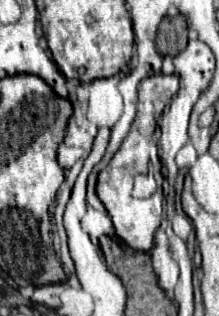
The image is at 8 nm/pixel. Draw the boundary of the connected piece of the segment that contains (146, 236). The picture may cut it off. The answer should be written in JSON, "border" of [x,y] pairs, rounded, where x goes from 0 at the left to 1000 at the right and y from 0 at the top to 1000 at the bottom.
{"border":[[[699,234],[658,247],[630,272],[630,339],[603,392],[603,411],[566,437],[548,475],[521,487],[502,519],[457,544],[438,608],[466,646],[484,652],[530,741],[594,778],[648,797],[676,797],[703,778],[703,734],[740,703],[740,601],[721,595],[685,627],[612,627],[612,557],[639,544],[639,506],[685,500],[685,456],[703,449],[703,411],[749,342],[776,329],[781,313],[817,285],[817,244],[808,237]]]}

